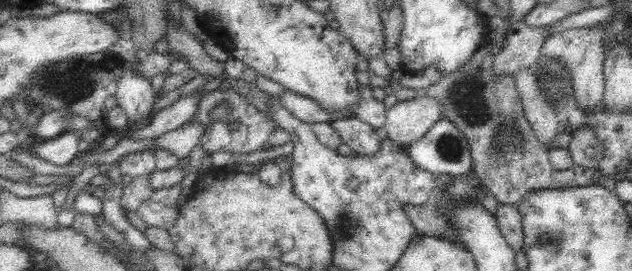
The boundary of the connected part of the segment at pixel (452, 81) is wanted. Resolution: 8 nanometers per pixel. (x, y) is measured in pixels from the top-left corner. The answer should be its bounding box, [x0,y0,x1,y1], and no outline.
[422,66,607,208]

